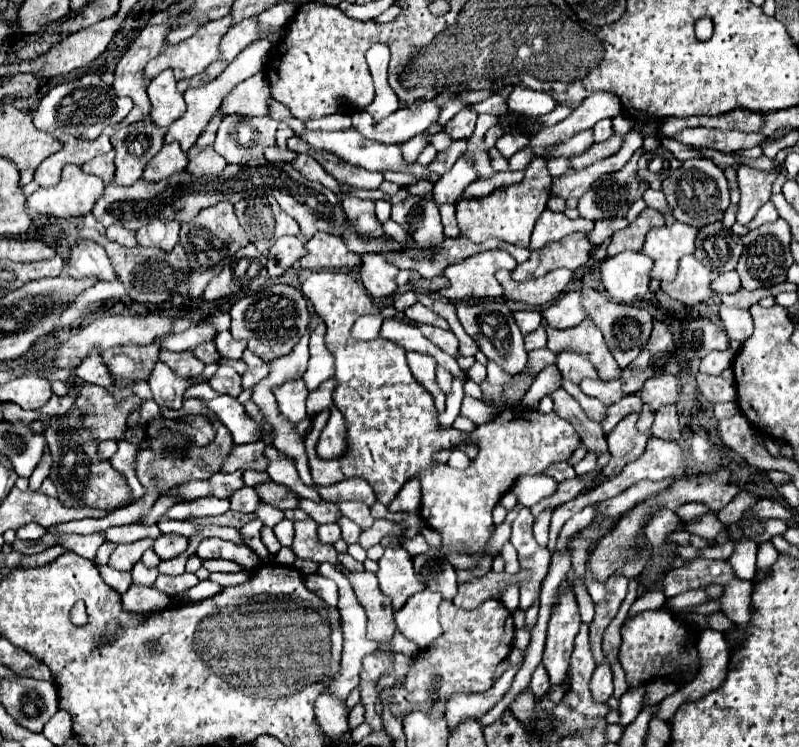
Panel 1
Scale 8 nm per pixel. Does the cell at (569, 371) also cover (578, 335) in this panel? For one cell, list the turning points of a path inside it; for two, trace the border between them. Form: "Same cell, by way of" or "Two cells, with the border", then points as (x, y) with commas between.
Two cells, with the border (557, 353), (571, 351), (586, 356), (588, 358), (588, 361), (591, 362), (591, 364), (593, 364), (594, 369), (597, 370), (598, 379)

